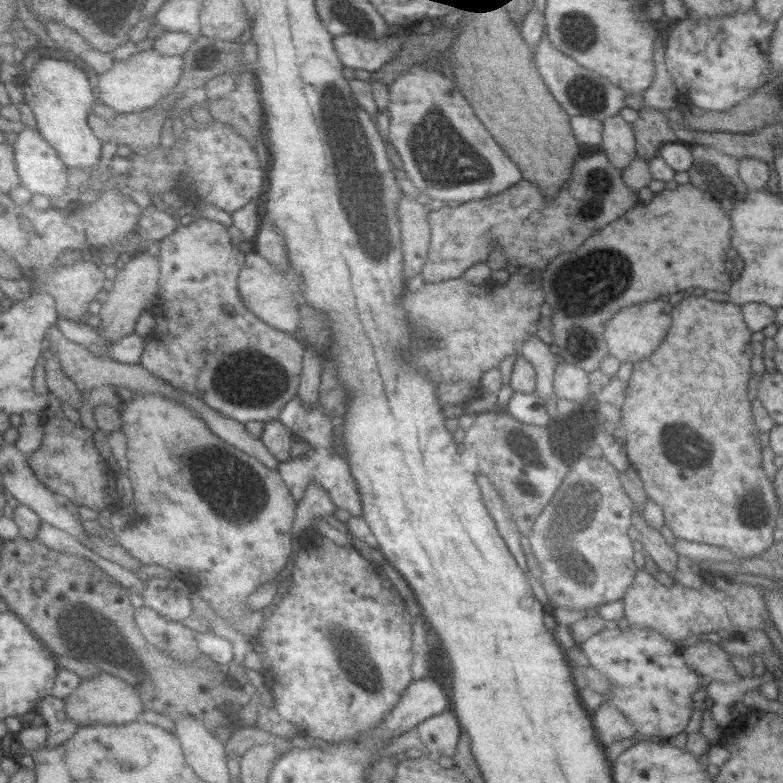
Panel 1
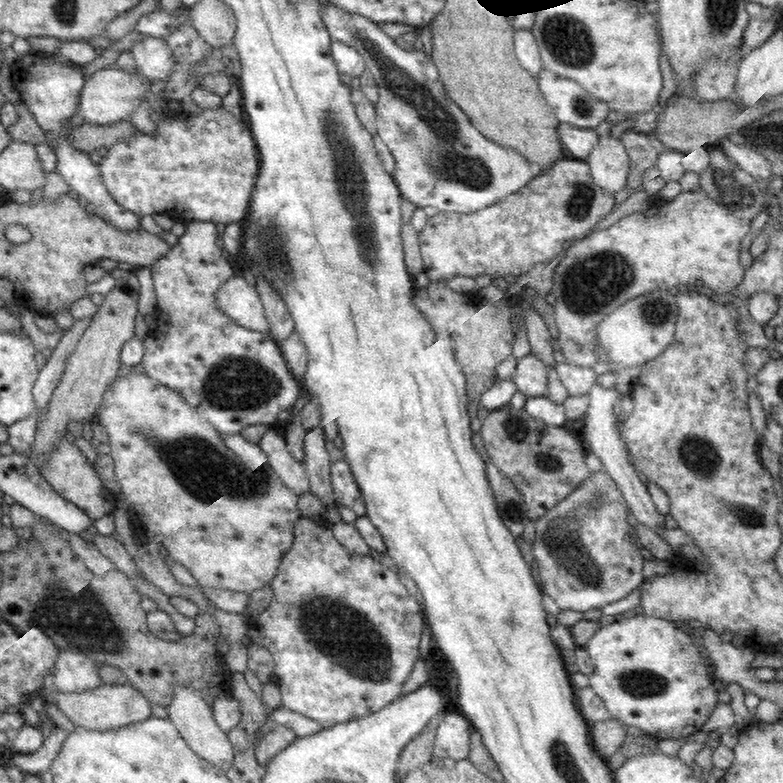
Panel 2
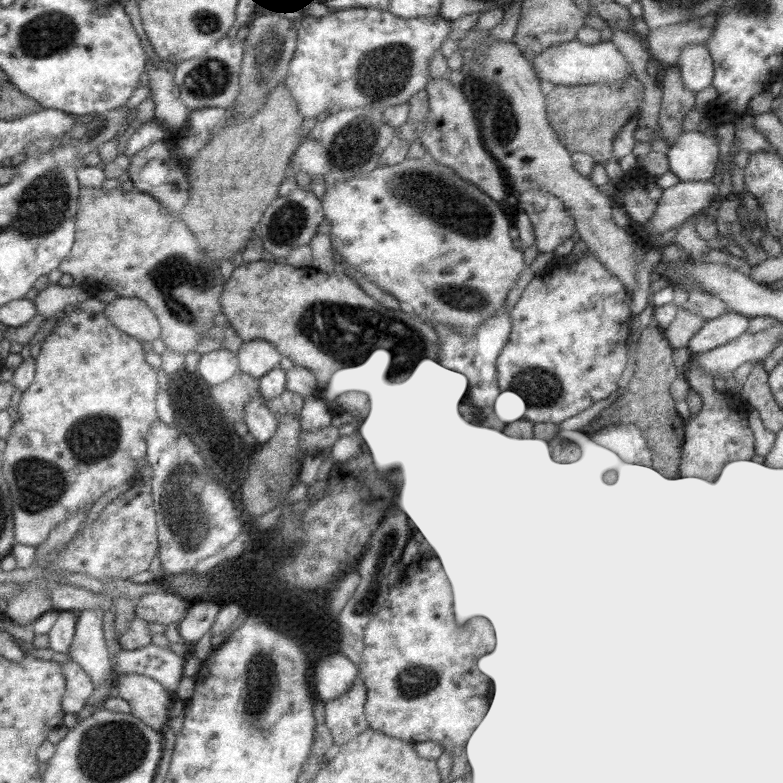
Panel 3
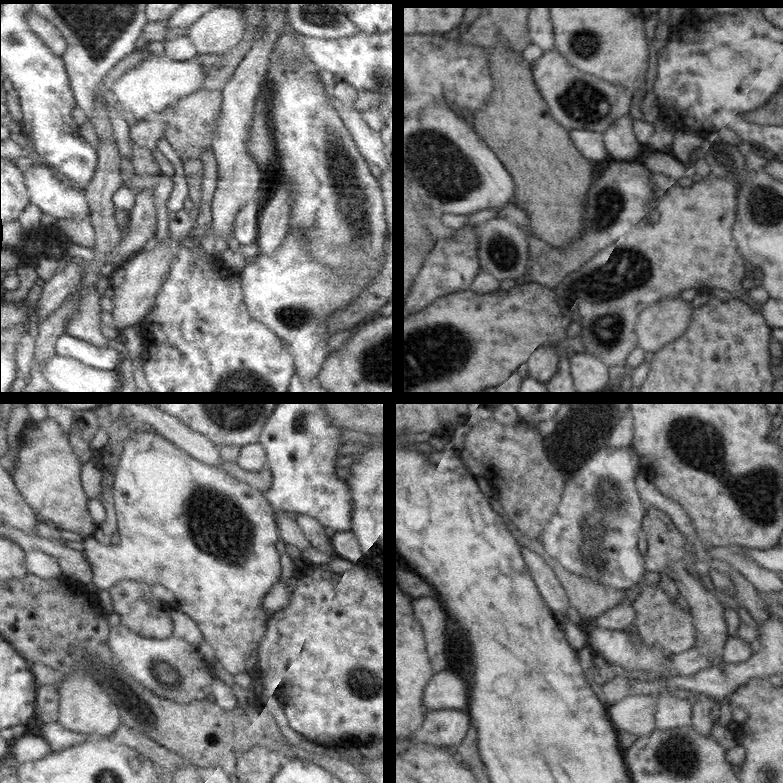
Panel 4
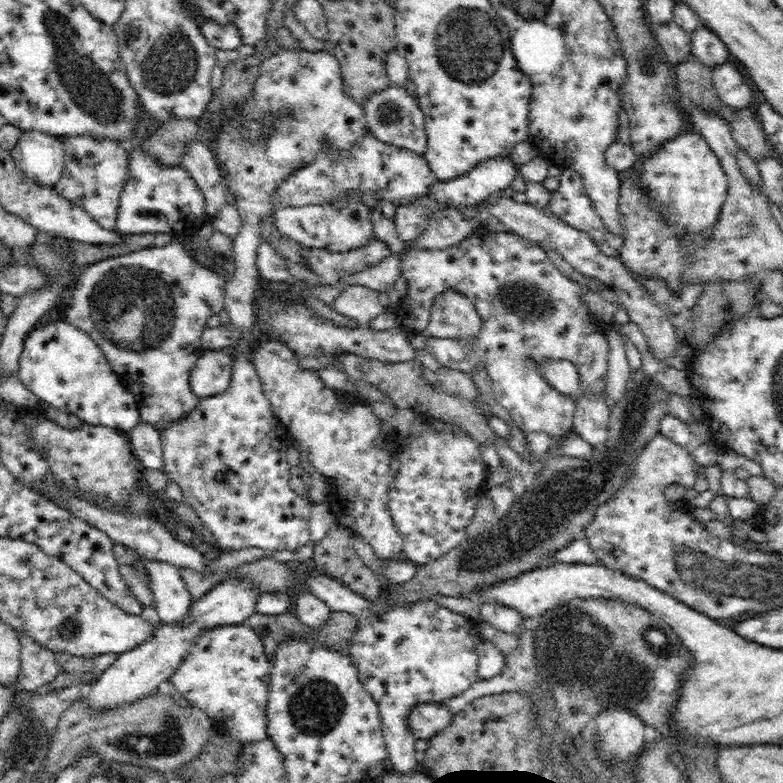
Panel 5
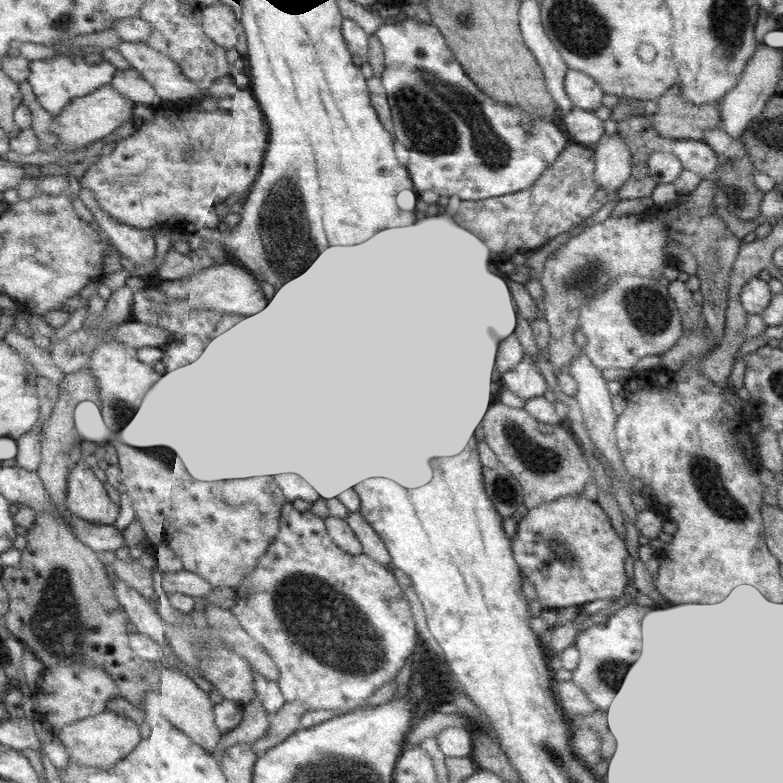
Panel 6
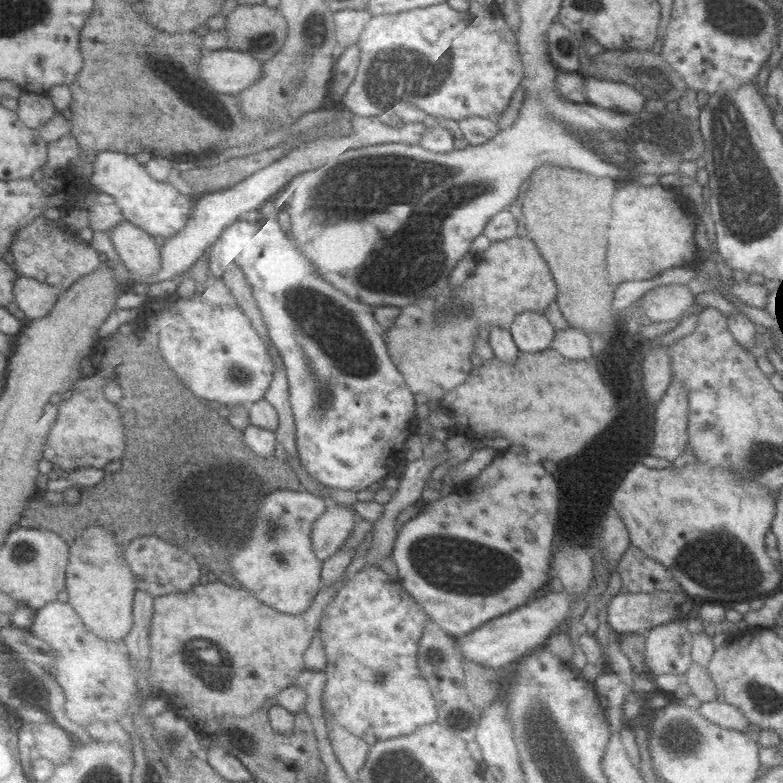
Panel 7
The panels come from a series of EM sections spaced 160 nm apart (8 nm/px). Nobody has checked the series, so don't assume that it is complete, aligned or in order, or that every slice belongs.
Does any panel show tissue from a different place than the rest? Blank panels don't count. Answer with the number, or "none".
5

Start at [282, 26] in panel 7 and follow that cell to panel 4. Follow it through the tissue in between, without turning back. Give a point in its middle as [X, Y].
[219, 30]

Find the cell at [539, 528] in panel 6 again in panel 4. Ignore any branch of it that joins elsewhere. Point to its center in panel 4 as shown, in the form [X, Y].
[595, 531]

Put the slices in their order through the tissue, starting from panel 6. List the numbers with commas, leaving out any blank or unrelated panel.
6, 2, 1, 4, 3, 7

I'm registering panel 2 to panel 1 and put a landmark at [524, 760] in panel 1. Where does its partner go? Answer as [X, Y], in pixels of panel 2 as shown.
[532, 754]

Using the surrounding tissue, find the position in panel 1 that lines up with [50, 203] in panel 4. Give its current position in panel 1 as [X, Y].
[57, 191]

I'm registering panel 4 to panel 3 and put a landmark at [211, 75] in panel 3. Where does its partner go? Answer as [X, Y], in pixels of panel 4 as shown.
[576, 92]

